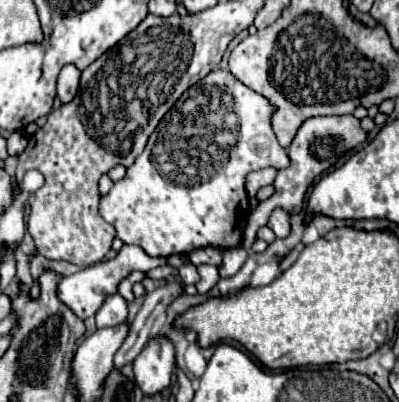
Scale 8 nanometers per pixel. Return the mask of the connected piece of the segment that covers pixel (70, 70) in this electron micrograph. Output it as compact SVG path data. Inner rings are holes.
M69 64L69 66L65 66L61 70L59 80L57 80L57 96L59 96L59 100L63 104L69 102L69 98L73 98L73 94L77 94L77 90L79 90L79 76L81 76L81 72L73 64Z

